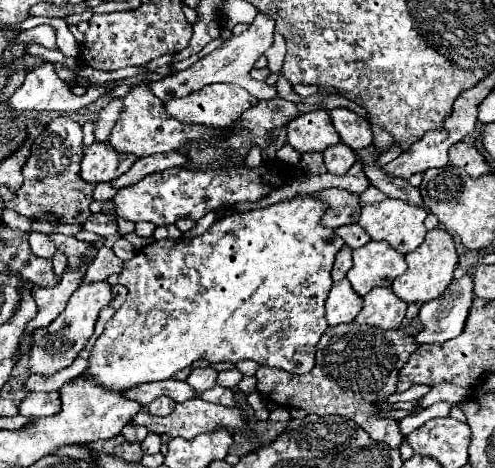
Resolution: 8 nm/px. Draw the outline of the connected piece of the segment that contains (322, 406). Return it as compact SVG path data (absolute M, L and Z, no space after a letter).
M357 323L327 327L317 345L313 371L293 375L265 365L257 371L257 391L263 395L263 399L271 399L283 407L301 407L307 413L317 415L343 415L365 429L373 441L399 449L403 435L399 433L397 421L375 415L373 403L385 401L387 395L395 393L397 373L415 349L417 343L401 329L385 331Z

